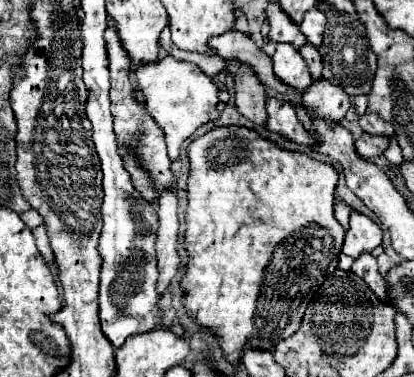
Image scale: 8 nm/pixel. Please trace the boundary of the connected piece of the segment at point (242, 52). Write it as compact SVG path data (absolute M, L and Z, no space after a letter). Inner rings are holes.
M231 30L225 32L223 36L217 36L211 40L211 48L215 46L215 50L219 52L219 56L223 60L227 58L237 58L239 62L245 62L249 66L255 66L255 72L259 74L261 82L267 88L273 88L285 96L289 96L289 100L297 106L303 106L301 102L301 92L295 92L295 88L287 88L287 84L279 84L279 80L275 80L275 74L271 72L271 56L265 54L249 34Z

